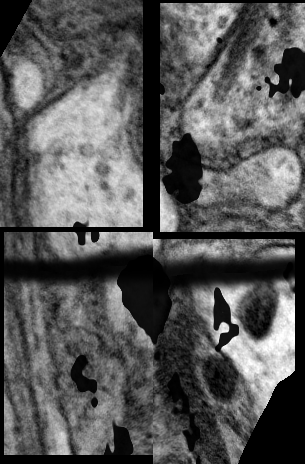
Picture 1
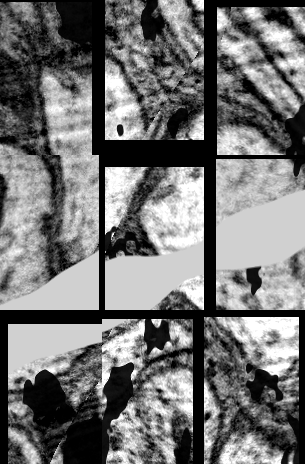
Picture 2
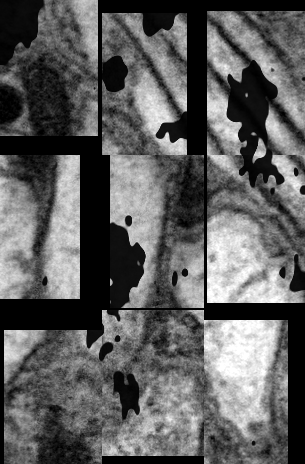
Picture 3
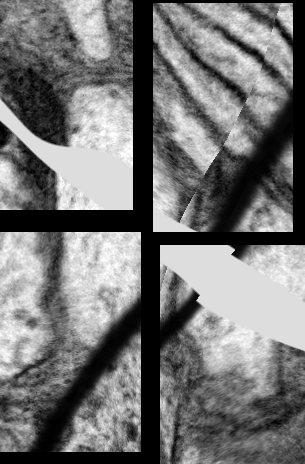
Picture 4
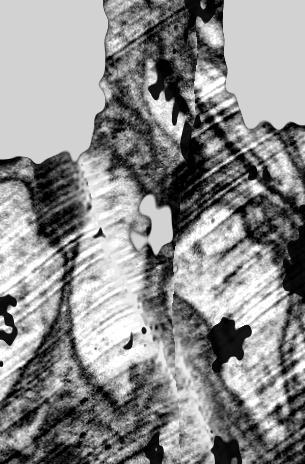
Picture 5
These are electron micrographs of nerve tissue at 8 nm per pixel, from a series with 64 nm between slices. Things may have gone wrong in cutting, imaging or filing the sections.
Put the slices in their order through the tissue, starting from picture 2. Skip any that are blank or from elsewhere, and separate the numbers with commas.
2, 1, 4, 3, 5

